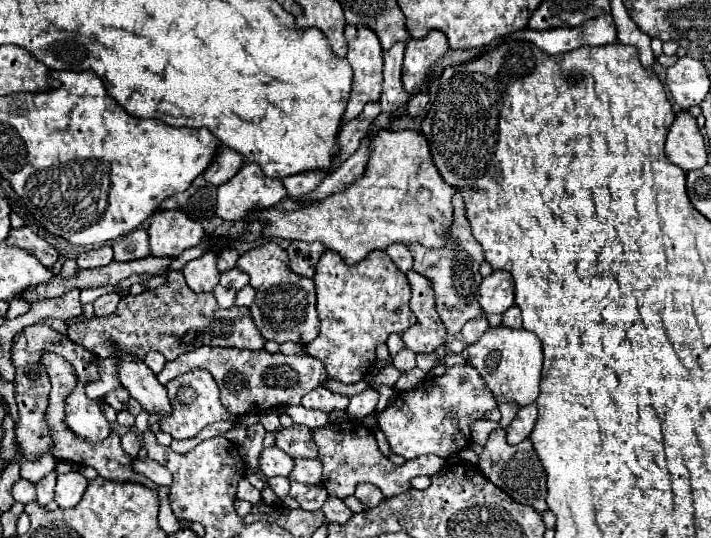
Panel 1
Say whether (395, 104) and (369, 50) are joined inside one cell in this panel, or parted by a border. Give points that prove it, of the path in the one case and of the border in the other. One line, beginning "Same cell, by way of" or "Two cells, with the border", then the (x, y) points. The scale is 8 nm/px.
Two cells, with the border (379, 102), (379, 99), (382, 95), (384, 81), (384, 52)

